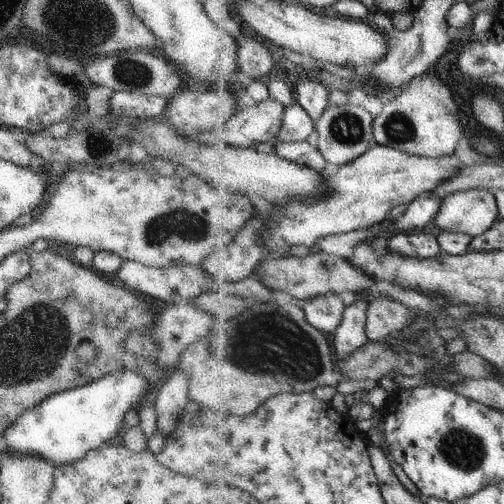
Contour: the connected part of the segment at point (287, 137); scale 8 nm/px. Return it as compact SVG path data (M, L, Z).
M299 102L287 106L284 115L283 129L278 141L285 143L297 143L300 141L312 141L317 136L317 123L310 116L305 106Z

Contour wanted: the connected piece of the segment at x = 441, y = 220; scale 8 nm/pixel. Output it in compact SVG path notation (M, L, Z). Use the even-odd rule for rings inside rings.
M468 189L446 196L435 225L443 231L464 233L472 238L486 232L499 214L494 193Z

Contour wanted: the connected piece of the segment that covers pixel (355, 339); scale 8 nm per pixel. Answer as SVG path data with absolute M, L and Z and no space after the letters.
M348 297L343 323L335 332L335 353L338 359L345 359L371 340L367 331L370 307L368 299Z

